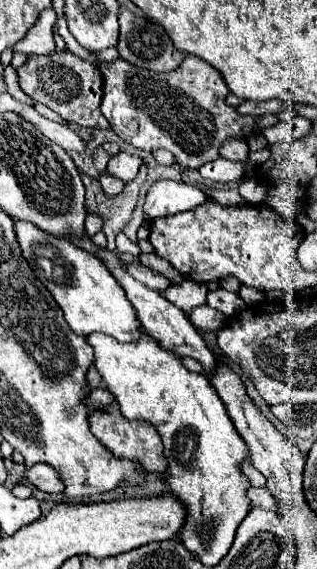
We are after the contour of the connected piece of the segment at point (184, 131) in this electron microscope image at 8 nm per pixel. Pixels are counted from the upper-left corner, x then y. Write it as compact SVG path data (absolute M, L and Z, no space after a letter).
M186 55L178 69L158 73L140 69L124 59L98 65L104 79L102 115L126 143L146 153L168 149L182 167L198 169L218 157L222 141L228 137L254 135L254 117L238 115L234 107L224 103L228 87L222 75L196 55Z

